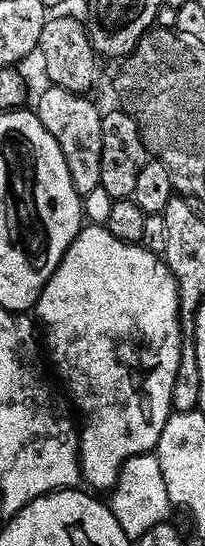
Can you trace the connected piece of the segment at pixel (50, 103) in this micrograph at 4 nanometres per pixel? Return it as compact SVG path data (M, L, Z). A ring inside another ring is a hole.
M48 84L45 87L36 98L34 113L38 120L42 120L46 132L50 132L54 140L58 140L58 148L62 148L62 160L66 160L66 168L70 168L70 180L78 193L85 196L100 186L102 176L102 110L91 102L93 100L91 97L75 94L61 86Z

